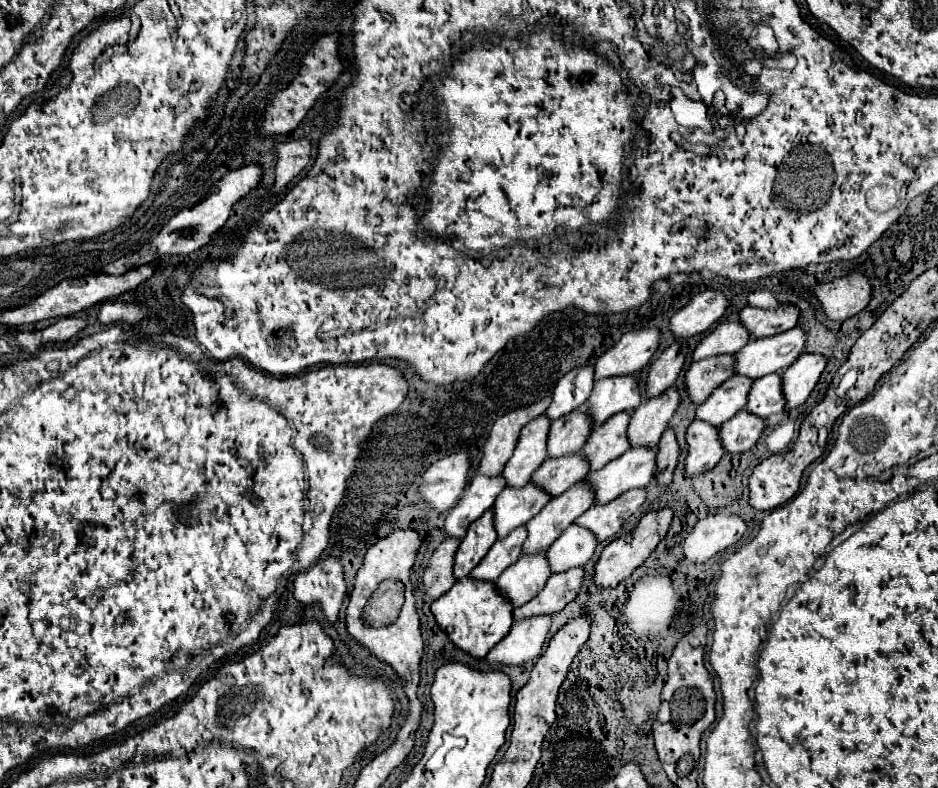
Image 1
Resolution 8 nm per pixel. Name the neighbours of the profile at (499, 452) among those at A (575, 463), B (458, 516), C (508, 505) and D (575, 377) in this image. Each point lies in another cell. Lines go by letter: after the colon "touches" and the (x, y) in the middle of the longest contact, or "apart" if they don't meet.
A: apart
B: touches (487, 475)
C: apart
D: touches (550, 403)

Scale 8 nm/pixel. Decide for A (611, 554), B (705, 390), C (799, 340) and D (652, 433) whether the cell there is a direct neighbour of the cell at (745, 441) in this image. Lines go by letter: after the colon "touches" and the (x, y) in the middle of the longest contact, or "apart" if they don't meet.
A: apart
B: apart
C: apart
D: apart

